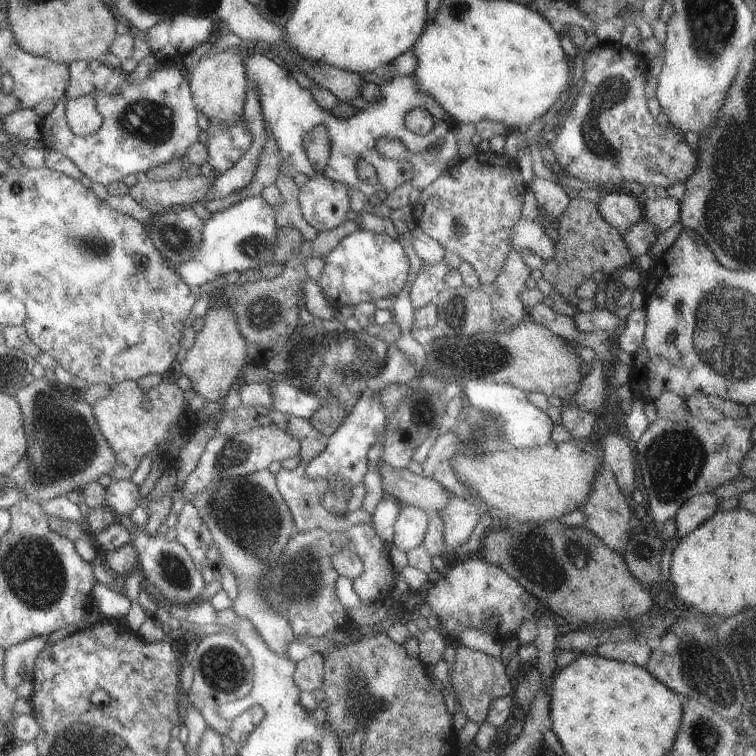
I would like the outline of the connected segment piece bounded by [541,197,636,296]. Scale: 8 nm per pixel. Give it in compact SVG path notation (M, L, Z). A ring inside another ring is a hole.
M574 197L561 214L558 224L558 243L555 253L541 268L543 278L561 296L573 294L586 279L597 270L606 277L612 277L618 270L635 264L623 239L623 232L604 220L597 211L597 204L586 199Z

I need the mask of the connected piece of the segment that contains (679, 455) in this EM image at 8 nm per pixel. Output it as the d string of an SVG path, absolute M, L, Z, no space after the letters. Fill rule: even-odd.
M690 416L682 421L657 419L652 422L633 445L638 483L653 523L663 526L676 517L686 500L744 477L744 456L754 444L751 442L754 428L754 422L748 416L726 416L716 422Z

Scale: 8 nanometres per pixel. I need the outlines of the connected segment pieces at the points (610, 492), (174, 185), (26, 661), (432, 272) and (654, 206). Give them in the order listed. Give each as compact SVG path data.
M604 462L596 470L596 476L594 476L594 482L592 482L592 491L588 494L588 498L584 500L582 511L586 517L583 528L598 536L612 550L623 554L631 536L632 526L630 524L634 522L634 512L628 506L626 496L621 493L614 474L604 467Z
M197 171L186 177L167 181L148 180L129 188L129 195L140 206L155 214L175 207L192 206L203 201L215 176L204 176Z
M50 634L36 636L5 650L4 679L6 684L14 689L23 684L22 674L33 672L36 658L49 644L49 638Z
M445 262L423 263L411 288L410 301L415 310L431 303L445 289L445 277L452 270Z
M670 195L646 200L642 205L643 218L655 228L657 235L679 221L679 200Z

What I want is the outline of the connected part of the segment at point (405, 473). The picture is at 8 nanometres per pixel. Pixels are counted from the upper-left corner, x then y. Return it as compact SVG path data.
M380 461L382 489L386 496L393 497L401 506L412 505L424 511L442 512L448 502L448 491L441 483L410 472L408 468L396 470Z

